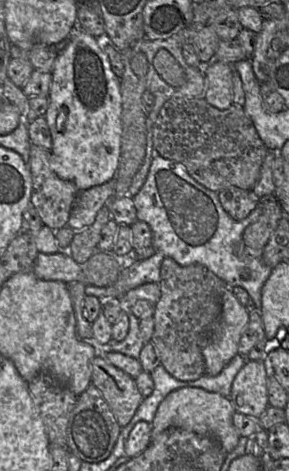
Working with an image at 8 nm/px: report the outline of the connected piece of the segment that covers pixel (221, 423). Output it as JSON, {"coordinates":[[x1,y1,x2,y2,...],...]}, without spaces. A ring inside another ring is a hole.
{"coordinates":[[180,388,169,393,160,403,151,423,151,440,169,427,179,427,202,436,217,439,227,453,232,452,240,439,240,434,233,423,235,409,228,397,202,388]]}

